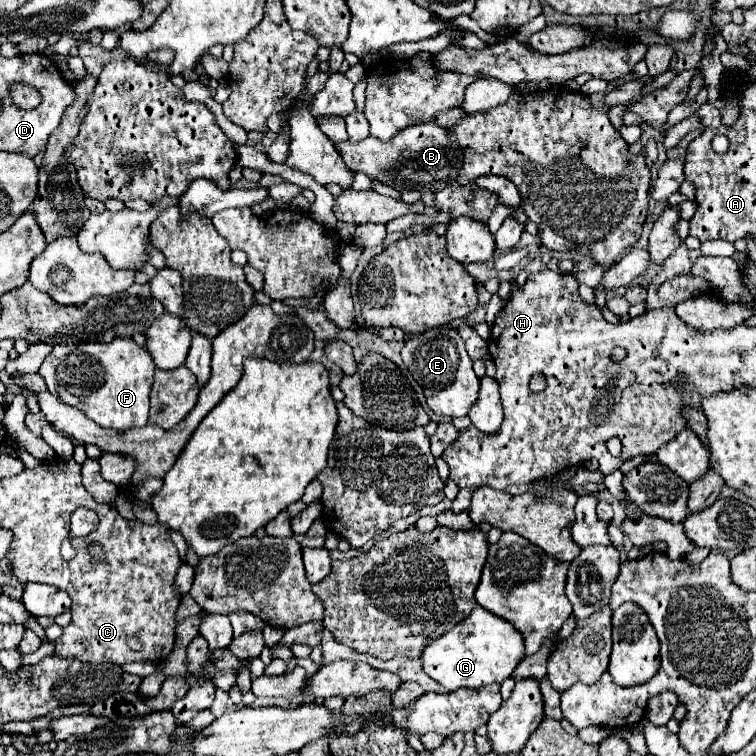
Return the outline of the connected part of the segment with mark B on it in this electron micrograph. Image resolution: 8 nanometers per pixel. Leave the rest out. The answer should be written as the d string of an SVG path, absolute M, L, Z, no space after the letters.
M419 124L419 126L409 126L401 130L389 144L369 136L361 144L351 144L351 142L341 142L337 144L337 150L341 152L341 158L345 160L347 168L353 172L363 172L371 178L377 178L395 190L419 190L421 194L425 192L435 192L437 188L445 188L445 184L455 182L457 170L461 168L461 146L457 146L449 130L437 124Z

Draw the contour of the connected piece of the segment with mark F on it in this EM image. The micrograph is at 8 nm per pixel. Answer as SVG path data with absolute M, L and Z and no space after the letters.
M115 338L109 344L55 344L51 354L39 368L47 390L63 404L81 410L89 420L103 428L127 430L145 426L149 416L149 392L153 386L155 364L147 348L141 348L133 338Z

